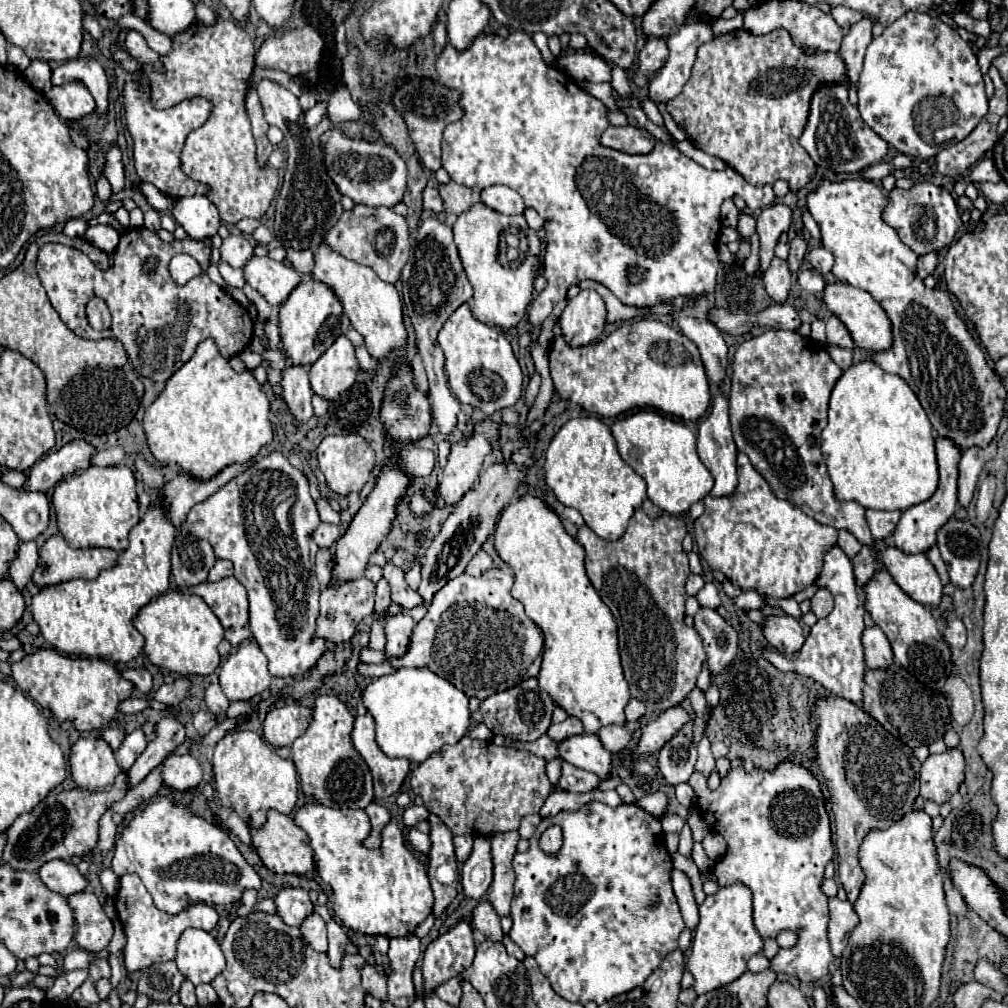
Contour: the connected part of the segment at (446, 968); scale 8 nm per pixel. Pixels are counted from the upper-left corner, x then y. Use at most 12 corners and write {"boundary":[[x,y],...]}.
{"boundary":[[461,920],[423,954],[425,994],[471,966],[473,928]]}

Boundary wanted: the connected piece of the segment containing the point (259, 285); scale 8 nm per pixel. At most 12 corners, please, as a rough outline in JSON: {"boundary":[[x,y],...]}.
{"boundary":[[269,256],[243,266],[249,286],[271,306],[283,304],[301,282],[293,266]]}

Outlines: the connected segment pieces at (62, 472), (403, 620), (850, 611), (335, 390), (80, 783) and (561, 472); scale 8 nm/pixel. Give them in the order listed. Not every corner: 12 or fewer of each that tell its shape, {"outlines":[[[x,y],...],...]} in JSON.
{"outlines":[[[73,440],[31,466],[25,490],[45,492],[85,470],[95,446]],[[407,612],[385,620],[385,652],[403,656],[415,620]],[[837,544],[817,578],[835,598],[795,662],[763,656],[861,704],[865,608]],[[339,336],[309,380],[315,394],[335,400],[355,384],[353,344]],[[79,738],[69,766],[79,790],[121,772],[103,738]],[[571,418],[545,480],[603,540],[647,498],[609,426]]]}

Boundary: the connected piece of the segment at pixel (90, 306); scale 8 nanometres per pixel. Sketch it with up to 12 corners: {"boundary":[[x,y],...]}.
{"boundary":[[93,297],[86,314],[94,329],[111,324],[111,313],[104,300]]}

